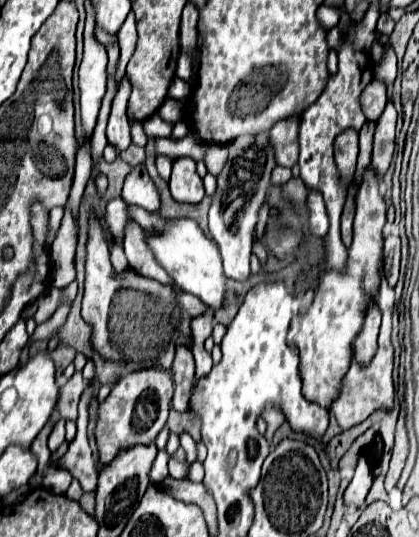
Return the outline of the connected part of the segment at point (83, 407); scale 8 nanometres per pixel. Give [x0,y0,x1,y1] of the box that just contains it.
[57,382,97,491]

